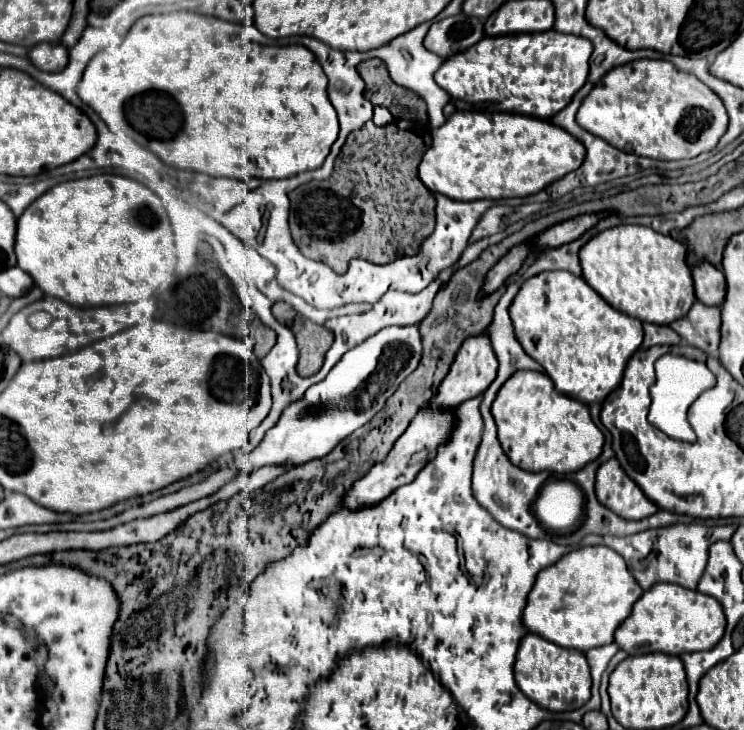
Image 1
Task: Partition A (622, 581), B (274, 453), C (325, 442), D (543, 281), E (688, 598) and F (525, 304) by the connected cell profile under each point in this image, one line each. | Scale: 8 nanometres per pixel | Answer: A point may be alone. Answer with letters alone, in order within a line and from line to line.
A
B C
D F
E

